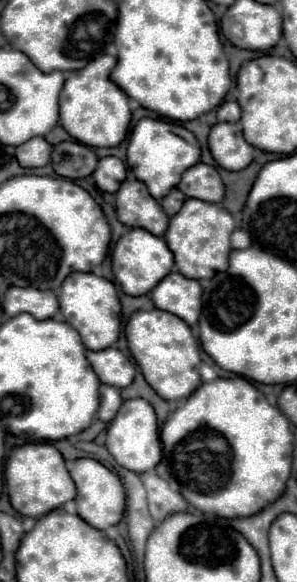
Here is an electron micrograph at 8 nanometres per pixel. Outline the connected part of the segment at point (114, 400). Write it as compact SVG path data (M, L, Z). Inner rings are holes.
M101 385L99 389L101 395L101 405L97 411L97 417L105 423L109 423L113 419L113 415L119 411L123 397L121 397L121 389L119 387L109 387L109 385Z

